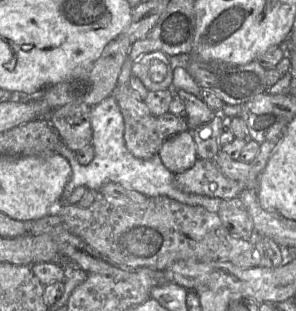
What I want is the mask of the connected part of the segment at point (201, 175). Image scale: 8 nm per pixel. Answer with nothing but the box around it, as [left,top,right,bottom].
[174,158,245,200]

